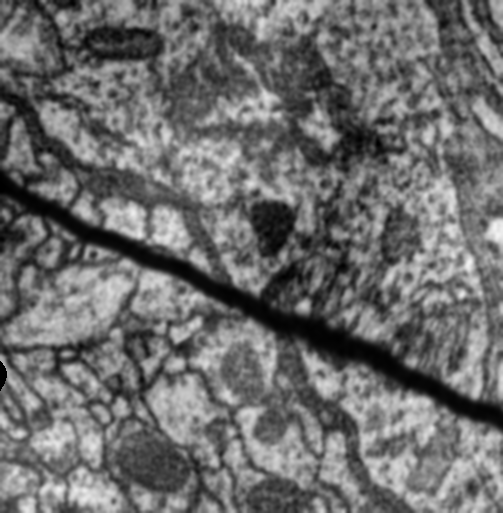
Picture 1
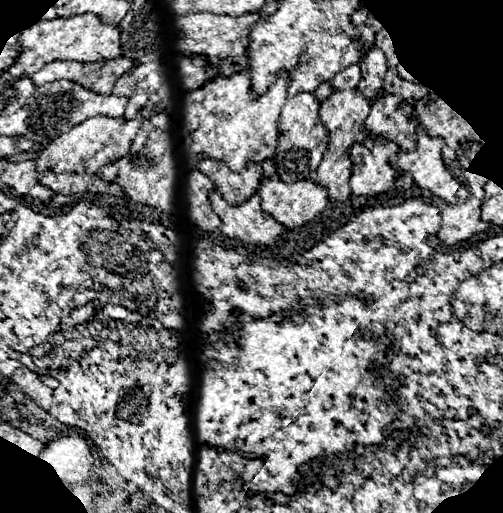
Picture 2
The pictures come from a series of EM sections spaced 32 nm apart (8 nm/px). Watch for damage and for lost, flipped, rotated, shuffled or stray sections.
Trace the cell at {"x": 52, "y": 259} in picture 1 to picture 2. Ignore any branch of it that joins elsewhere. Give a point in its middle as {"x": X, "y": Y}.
{"x": 349, "y": 77}

